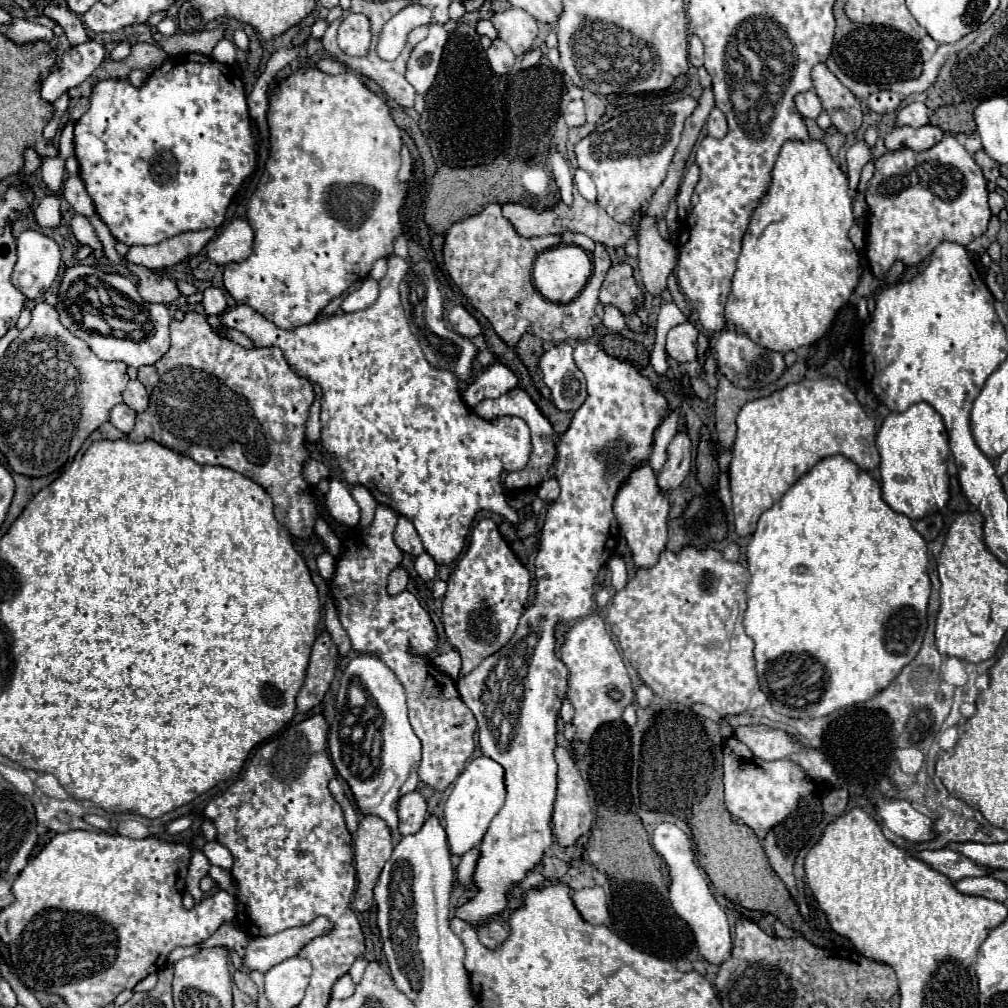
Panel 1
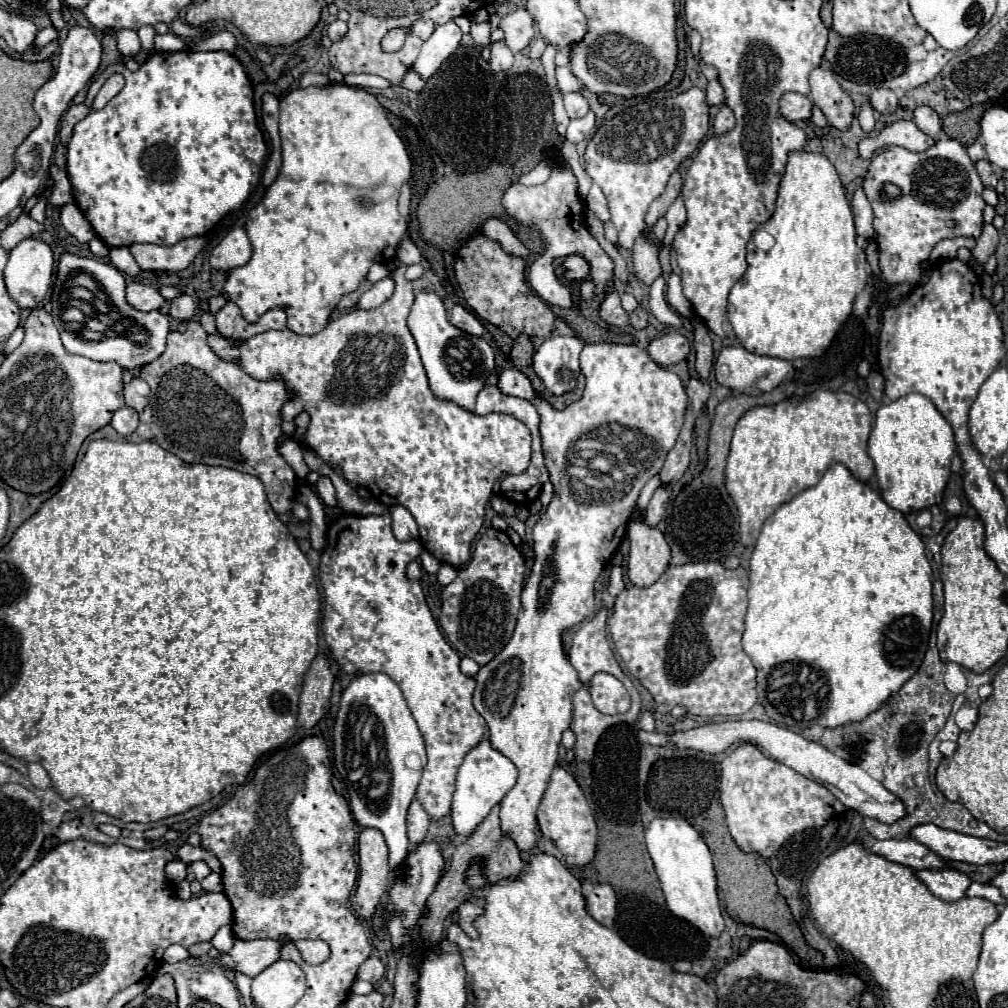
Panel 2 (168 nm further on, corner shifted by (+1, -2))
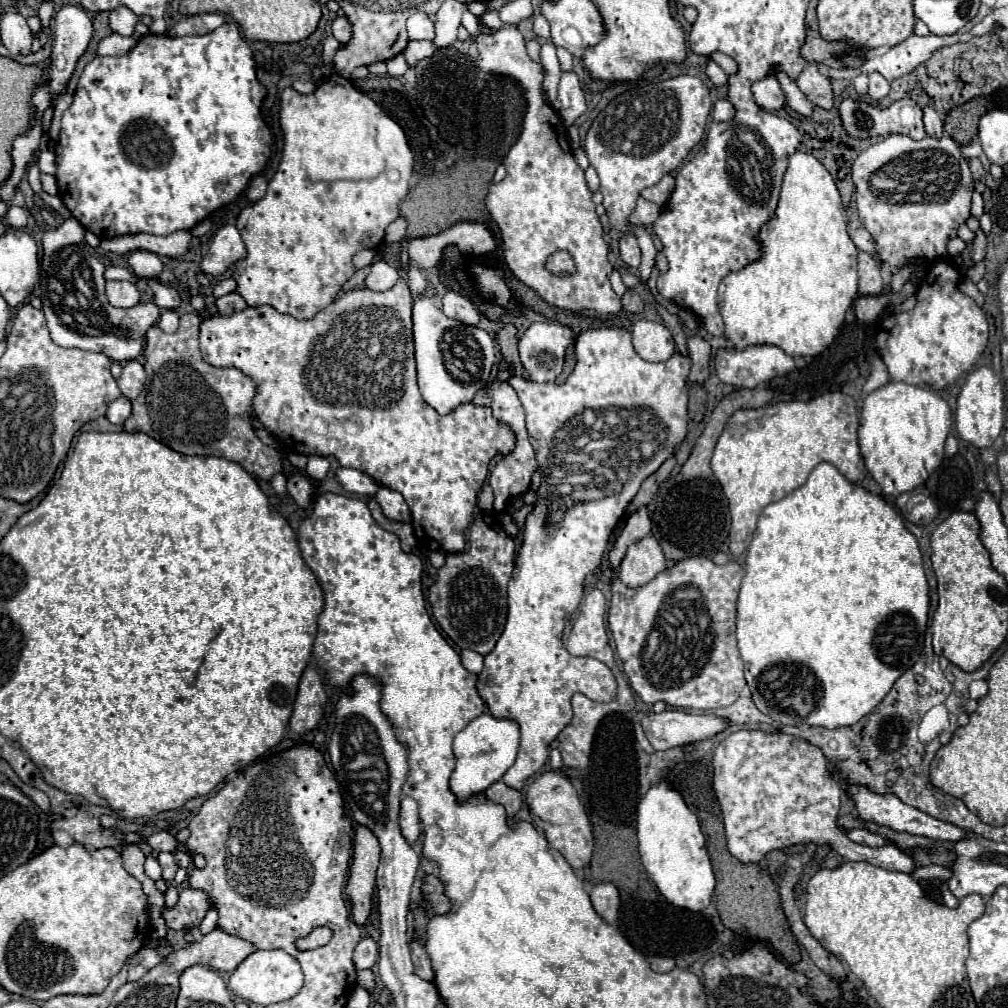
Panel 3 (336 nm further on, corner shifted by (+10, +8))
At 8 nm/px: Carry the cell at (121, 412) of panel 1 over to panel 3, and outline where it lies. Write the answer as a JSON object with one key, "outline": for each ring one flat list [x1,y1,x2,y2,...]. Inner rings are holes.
{"outline":[[118,397,116,401,112,401,108,405,108,411,106,411,106,417,110,423,114,425,122,425,128,417,130,417,132,409,130,409,130,401,126,397]]}

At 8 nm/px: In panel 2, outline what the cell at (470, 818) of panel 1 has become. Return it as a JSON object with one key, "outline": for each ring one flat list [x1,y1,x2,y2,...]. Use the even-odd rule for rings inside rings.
{"outline":[[489,739,479,741,465,755,465,759,459,767,459,773,457,773,457,783,455,783,455,793,453,793,453,809,451,809,455,833,471,835,473,829,487,817,491,807,497,805,513,789,515,781,517,781,517,767,503,753,493,749]]}

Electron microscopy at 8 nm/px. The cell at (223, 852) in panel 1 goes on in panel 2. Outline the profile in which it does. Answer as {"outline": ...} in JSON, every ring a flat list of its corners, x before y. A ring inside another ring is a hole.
{"outline":[[183,843,183,845,177,849,177,857,179,857,183,863,187,863,187,865,201,859,201,861,205,861,205,863,211,867,211,871,221,873,221,865,219,865,217,857,215,857,211,851,203,849,203,847,191,847,189,843]]}

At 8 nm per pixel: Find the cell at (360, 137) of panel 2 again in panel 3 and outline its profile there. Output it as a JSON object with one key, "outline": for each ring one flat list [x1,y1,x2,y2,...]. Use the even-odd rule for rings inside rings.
{"outline":[[332,73,312,95,304,95,294,91,292,87,286,87,280,95,280,129,284,135,284,145,282,145,282,159,278,165,276,175,270,179,268,183,268,191,264,195,264,199,248,205,242,209,242,213,236,219,236,227,242,235,242,241,246,245,248,255,240,261,234,263,234,275,232,279,238,283,236,293,250,305,250,307,260,307,260,305,270,305,280,313,288,313,294,319,312,319,316,313,320,313,322,309,326,309,336,295,340,293,342,285,356,273,356,267,352,263,352,257,362,251,366,247,366,243,370,241,370,249,376,249,382,245,384,241,384,229,398,217,398,203,404,199,404,195,408,193,408,183,412,177,412,163,414,163,414,155,408,147,406,135,400,129,400,125,396,121,392,121,370,97,366,97,364,93,356,91,354,85,344,79,338,73]]}

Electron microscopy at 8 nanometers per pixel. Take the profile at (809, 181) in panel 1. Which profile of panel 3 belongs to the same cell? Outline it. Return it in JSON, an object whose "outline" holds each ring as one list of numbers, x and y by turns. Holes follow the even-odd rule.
{"outline":[[796,151,790,155,778,207,758,233,760,257,744,265,740,271,724,277,718,287,719,309,726,327,724,335,734,347,776,345,786,355,806,357,820,355,832,339,836,339,838,329,844,323,846,309,858,295,858,249,846,231,846,217,842,209,840,193,826,167,812,153]]}

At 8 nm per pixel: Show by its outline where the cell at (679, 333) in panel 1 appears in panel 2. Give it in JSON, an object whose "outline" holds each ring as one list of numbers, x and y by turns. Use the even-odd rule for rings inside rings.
{"outline":[[665,333,661,337,655,337,647,345,649,357,663,367,671,367,689,355,689,341,679,333]]}

